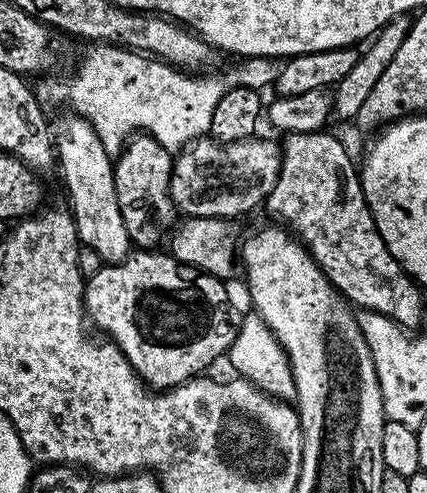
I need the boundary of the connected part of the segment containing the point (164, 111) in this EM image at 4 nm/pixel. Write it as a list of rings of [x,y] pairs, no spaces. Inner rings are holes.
[[[93,44],[90,50],[81,58],[81,67],[73,74],[69,87],[65,90],[65,98],[74,115],[85,119],[91,129],[97,134],[103,148],[111,156],[116,156],[125,148],[125,143],[138,132],[150,134],[163,148],[171,152],[180,152],[191,142],[208,135],[211,128],[211,115],[219,100],[223,100],[226,92],[233,88],[246,86],[252,90],[264,91],[264,86],[272,87],[275,82],[275,62],[272,58],[247,58],[240,64],[233,66],[226,74],[218,72],[202,72],[191,74],[178,70],[159,58],[140,53],[135,50],[126,50],[124,46],[108,44]]]

